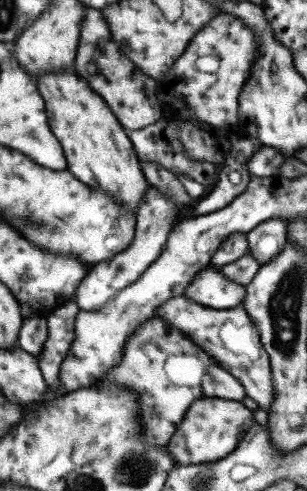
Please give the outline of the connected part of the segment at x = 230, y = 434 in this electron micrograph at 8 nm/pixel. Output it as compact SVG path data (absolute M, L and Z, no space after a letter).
M223 398L197 400L181 422L181 428L169 442L169 448L180 465L221 461L239 446L239 442L244 439L253 424L252 412L245 408L241 401L233 402Z

